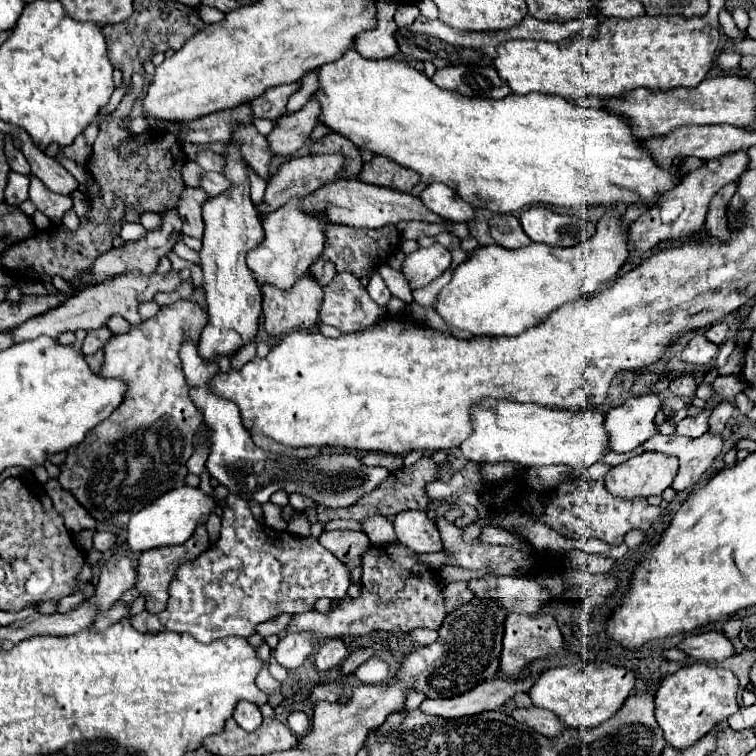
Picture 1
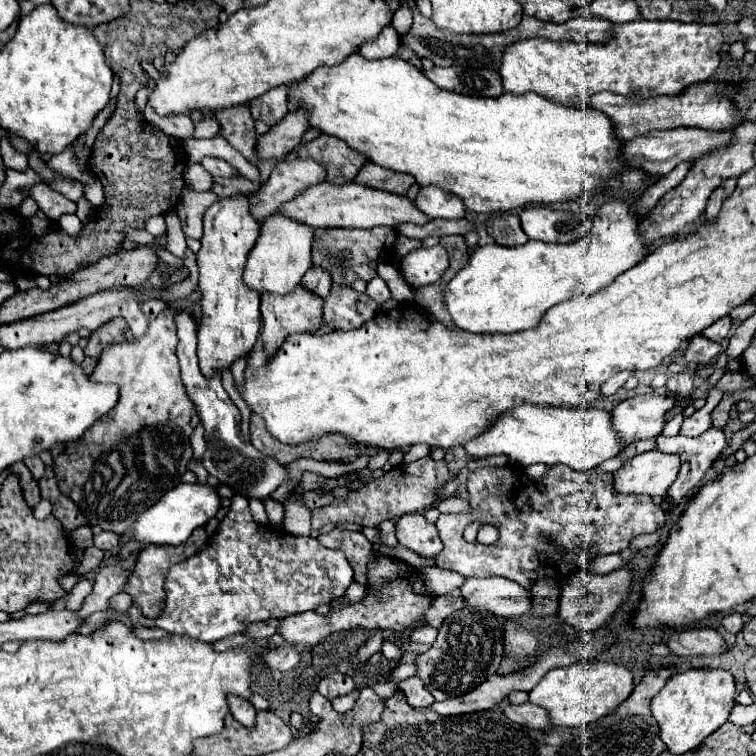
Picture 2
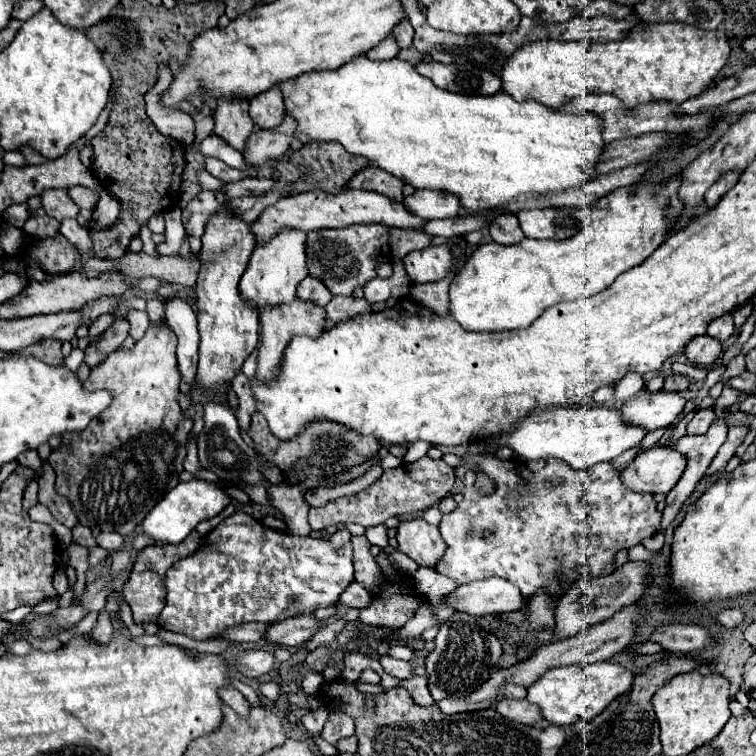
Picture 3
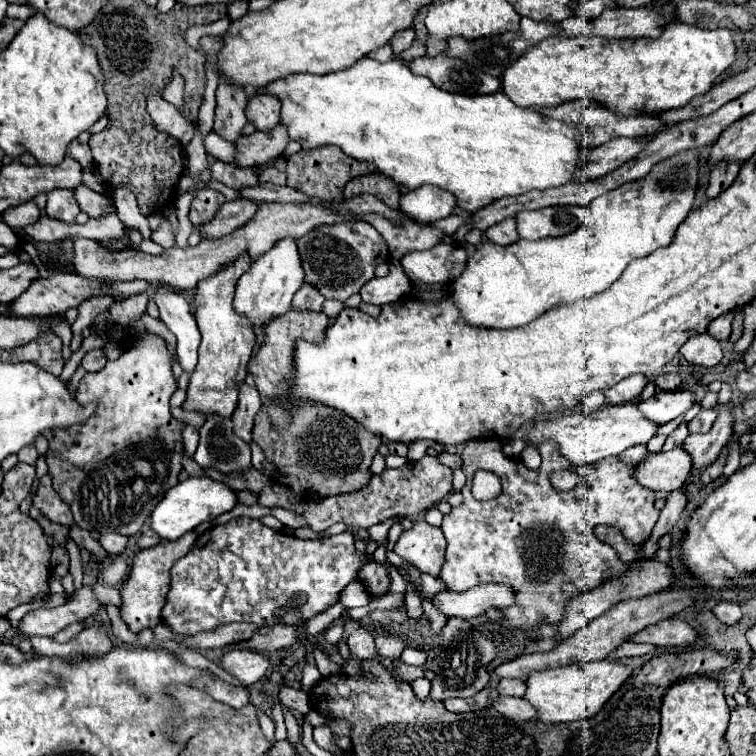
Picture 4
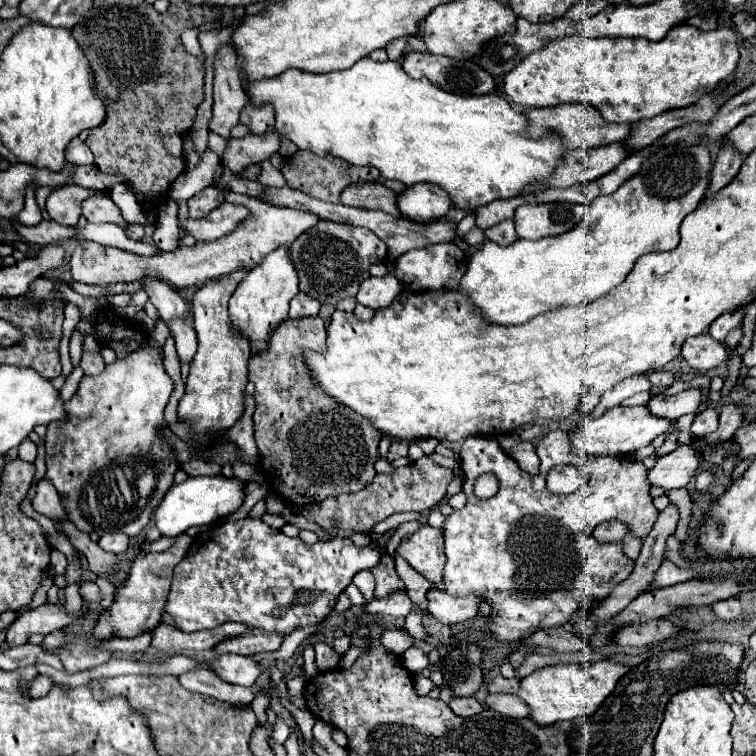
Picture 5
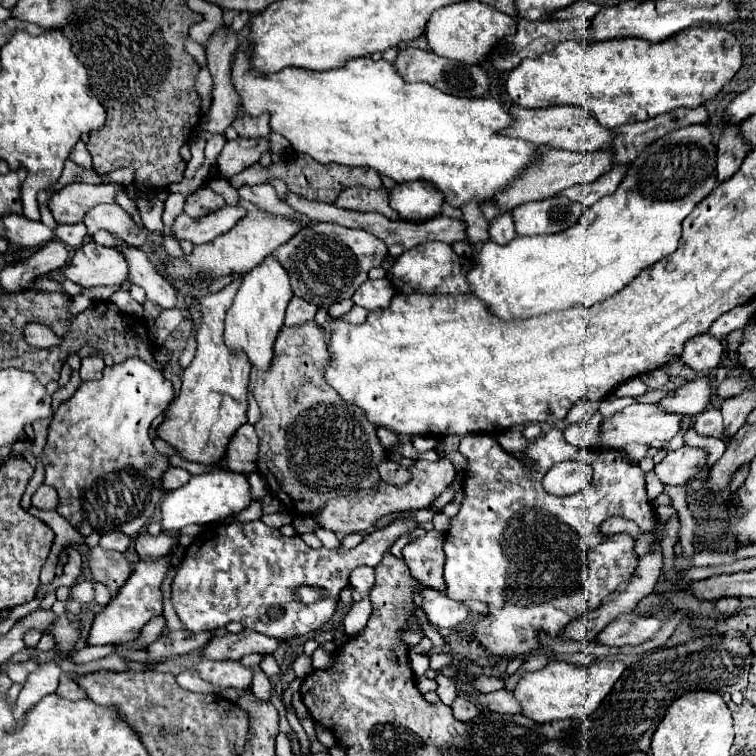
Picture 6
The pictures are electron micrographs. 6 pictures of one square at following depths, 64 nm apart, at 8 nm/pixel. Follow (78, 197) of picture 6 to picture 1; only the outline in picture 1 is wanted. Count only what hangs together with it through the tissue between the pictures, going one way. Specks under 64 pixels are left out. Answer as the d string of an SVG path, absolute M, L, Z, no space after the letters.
M36 176L30 178L30 200L50 220L60 220L72 208L70 196L62 196L62 194L48 190Z

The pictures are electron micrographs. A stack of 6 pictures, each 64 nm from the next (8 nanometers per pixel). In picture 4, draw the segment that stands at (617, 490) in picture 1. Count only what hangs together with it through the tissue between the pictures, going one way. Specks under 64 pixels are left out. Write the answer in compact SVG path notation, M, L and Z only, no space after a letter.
M674 448L670 452L648 454L642 464L638 464L636 478L642 486L650 490L674 492L688 482L692 472L690 454L684 448Z

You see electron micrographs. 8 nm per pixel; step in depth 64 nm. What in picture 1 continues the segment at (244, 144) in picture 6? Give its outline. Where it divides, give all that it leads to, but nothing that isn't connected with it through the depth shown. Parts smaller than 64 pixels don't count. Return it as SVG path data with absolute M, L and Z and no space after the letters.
M310 98L302 110L282 116L274 124L274 130L266 136L270 152L276 156L290 156L298 148L302 148L310 132L318 124L318 114L320 114L320 104L314 98Z

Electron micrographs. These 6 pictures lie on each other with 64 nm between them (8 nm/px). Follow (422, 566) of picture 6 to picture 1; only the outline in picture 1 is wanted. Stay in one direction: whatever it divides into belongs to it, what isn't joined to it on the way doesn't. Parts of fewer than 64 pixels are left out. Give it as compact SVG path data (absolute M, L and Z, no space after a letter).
M406 510L394 518L398 542L410 546L414 552L440 552L442 540L436 524L420 510Z

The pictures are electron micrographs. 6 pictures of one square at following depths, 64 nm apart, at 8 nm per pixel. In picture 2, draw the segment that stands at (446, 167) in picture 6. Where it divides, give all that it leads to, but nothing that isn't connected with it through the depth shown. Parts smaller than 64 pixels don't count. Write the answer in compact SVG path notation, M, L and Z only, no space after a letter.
M352 54L348 56L342 64L338 66L324 66L324 68L316 68L312 74L308 74L306 78L302 78L302 82L294 82L288 86L290 92L290 102L296 102L300 108L306 110L308 114L308 124L310 128L318 128L322 134L328 136L338 136L340 140L346 140L346 144L350 144L350 148L354 148L356 152L366 154L372 162L396 170L396 172L406 172L410 176L414 176L418 186L438 186L446 192L452 192L456 196L462 198L464 206L468 210L474 212L506 212L506 210L514 210L514 208L524 208L526 204L548 204L548 202L568 202L578 198L584 190L596 188L600 184L604 184L612 174L622 174L622 186L628 192L636 192L642 190L644 182L648 180L648 174L644 170L638 168L628 168L622 164L618 152L620 146L618 140L614 140L614 126L612 122L598 110L594 108L566 108L560 104L554 104L534 92L526 94L526 96L514 96L510 92L504 92L498 98L478 98L478 96L464 96L464 94L456 94L456 92L448 92L438 88L434 82L430 82L420 70L416 70L410 62L402 60L402 58L388 58L388 60L366 60L360 54Z

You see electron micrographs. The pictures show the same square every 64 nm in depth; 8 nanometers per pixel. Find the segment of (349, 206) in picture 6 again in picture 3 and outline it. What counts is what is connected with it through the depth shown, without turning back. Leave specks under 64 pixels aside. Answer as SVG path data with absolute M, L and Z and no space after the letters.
M364 168L362 172L358 172L348 184L346 188L354 188L354 190L370 190L370 192L378 192L390 200L402 202L402 188L404 182L394 178L392 174L380 170L380 168Z

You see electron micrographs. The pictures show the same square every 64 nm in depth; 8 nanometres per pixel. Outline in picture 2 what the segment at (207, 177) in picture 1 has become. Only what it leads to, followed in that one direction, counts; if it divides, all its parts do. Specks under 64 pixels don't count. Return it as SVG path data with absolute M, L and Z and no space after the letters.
M236 176L236 178L214 178L214 188L212 188L212 192L218 198L236 196L238 192L242 192L244 196L250 196L256 190L258 190L258 184L248 180L248 178L242 178L242 176Z

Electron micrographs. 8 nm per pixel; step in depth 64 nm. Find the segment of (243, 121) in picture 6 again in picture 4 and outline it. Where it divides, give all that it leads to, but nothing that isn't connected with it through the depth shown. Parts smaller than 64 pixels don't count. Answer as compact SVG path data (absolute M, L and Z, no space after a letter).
M256 92L248 100L246 118L254 124L256 130L268 132L280 122L280 102L266 92Z

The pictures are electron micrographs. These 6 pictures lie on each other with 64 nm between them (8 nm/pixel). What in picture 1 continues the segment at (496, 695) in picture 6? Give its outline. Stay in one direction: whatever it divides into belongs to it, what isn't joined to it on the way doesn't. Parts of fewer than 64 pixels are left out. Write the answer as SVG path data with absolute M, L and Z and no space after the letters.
M528 706L528 708L512 708L510 716L520 722L520 724L526 724L530 726L532 730L548 736L548 738L554 738L560 734L560 730L564 730L562 722L558 720L558 716L550 710L544 710L544 708L536 708L536 706Z

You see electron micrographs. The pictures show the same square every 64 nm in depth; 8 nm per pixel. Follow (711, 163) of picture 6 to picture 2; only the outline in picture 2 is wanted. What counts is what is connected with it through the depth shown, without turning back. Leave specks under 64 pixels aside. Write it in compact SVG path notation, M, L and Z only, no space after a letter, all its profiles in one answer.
M626 200L604 202L594 216L594 224L590 232L574 244L542 244L536 240L528 240L526 244L512 246L512 248L500 244L478 246L470 254L470 262L446 286L446 308L454 324L466 332L476 332L476 334L520 332L520 330L534 328L548 308L564 300L570 300L576 294L580 296L594 294L606 288L610 282L614 282L616 276L642 262L650 250L640 236L640 222L644 220L644 214L632 208L634 202L626 202Z

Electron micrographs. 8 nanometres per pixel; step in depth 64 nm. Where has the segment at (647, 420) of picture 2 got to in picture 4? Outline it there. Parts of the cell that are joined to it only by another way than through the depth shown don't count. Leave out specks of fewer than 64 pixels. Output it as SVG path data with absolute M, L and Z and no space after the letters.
M682 390L682 392L656 392L652 398L638 404L644 416L654 420L656 424L666 424L678 416L682 416L686 410L690 410L696 402L694 390Z

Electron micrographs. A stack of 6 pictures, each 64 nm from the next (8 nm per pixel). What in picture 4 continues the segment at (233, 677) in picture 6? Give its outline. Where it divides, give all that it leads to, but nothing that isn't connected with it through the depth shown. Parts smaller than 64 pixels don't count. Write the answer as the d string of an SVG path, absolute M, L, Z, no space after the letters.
M232 650L222 658L222 668L232 674L242 686L252 686L258 682L266 674L268 666L268 658L252 650Z

